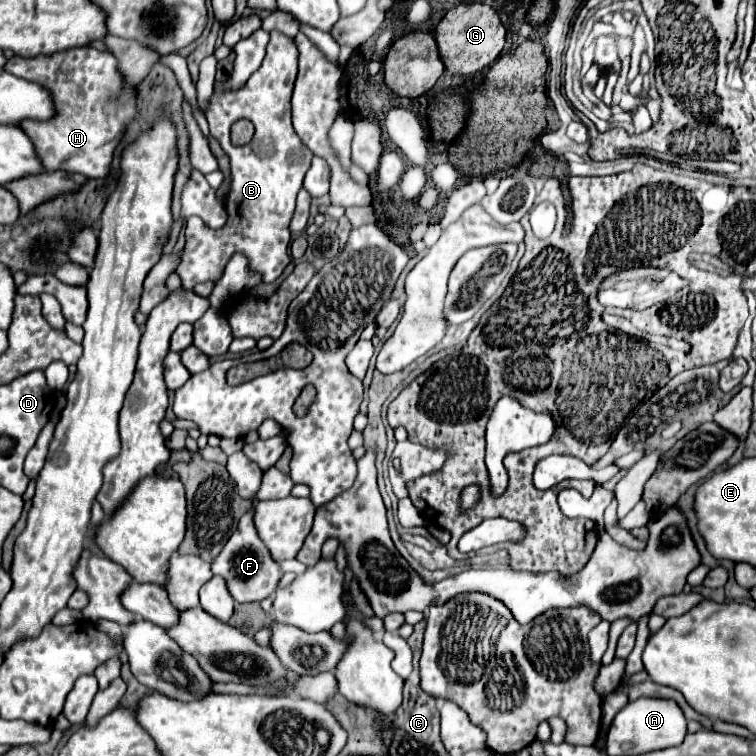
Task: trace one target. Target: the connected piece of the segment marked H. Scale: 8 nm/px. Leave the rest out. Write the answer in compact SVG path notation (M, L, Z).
M71 48L69 52L57 52L53 56L13 56L5 64L5 70L53 92L57 116L49 122L25 120L25 124L21 124L23 132L31 136L45 168L49 172L65 170L87 178L105 178L113 152L137 114L137 86L125 82L117 58L95 48Z

